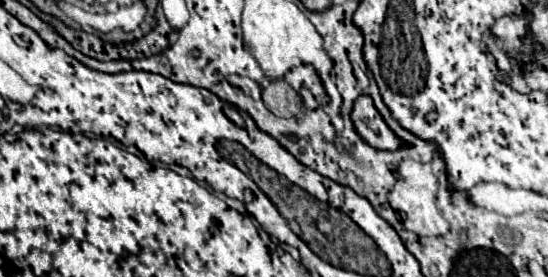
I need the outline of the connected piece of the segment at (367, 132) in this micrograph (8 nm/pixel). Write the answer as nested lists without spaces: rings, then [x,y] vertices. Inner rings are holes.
[[[360,95],[352,109],[352,121],[360,137],[370,143],[376,149],[388,149],[396,151],[400,147],[406,147],[406,141],[402,141],[382,119],[378,109],[374,107],[372,97]]]

